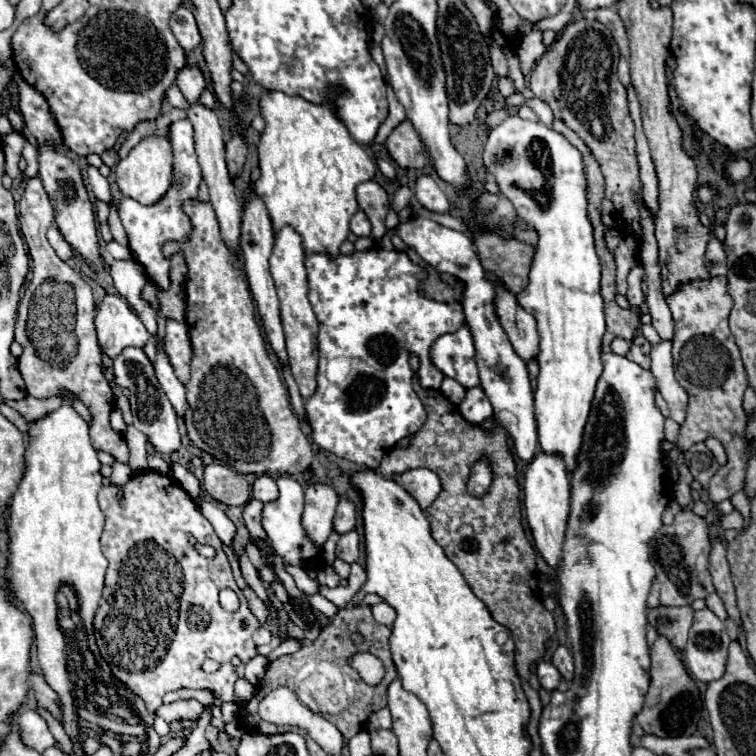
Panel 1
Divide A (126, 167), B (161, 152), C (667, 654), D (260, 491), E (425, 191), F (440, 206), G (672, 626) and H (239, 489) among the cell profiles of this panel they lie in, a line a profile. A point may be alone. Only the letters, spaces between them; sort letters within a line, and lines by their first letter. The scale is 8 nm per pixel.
A B
C
D
E F
G
H

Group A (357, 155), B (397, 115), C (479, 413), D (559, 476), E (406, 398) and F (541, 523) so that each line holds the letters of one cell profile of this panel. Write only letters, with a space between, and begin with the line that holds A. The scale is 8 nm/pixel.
A
B
C
D F
E

